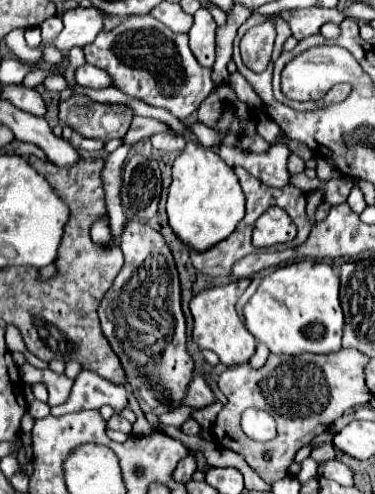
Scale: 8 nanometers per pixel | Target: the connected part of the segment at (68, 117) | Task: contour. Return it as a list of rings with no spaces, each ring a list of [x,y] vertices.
[[[73,95],[61,103],[59,121],[81,137],[111,141],[123,137],[131,125],[133,111],[125,105],[103,105],[85,95]]]

